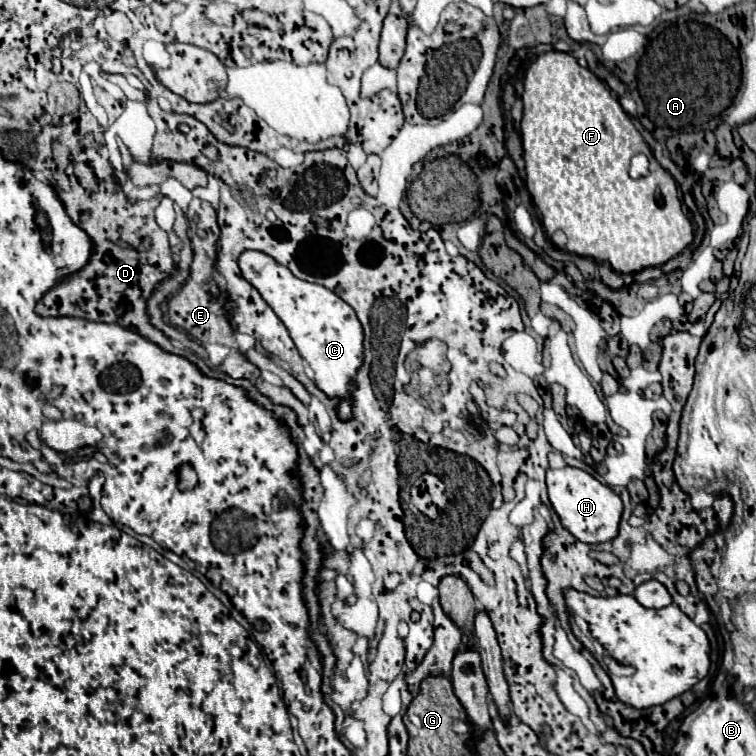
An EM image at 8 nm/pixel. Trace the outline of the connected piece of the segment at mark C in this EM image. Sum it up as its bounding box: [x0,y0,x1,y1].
[239,252,363,418]

